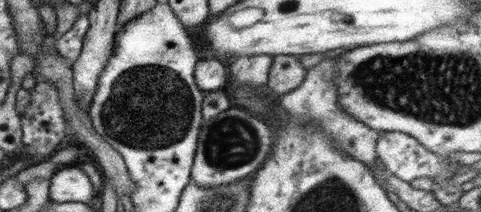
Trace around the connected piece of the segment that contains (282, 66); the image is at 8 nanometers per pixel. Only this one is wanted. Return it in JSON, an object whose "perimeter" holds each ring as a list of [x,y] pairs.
{"perimeter":[[[273,56],[266,84],[280,97],[296,89],[306,74],[307,69],[302,66],[298,56]]]}

